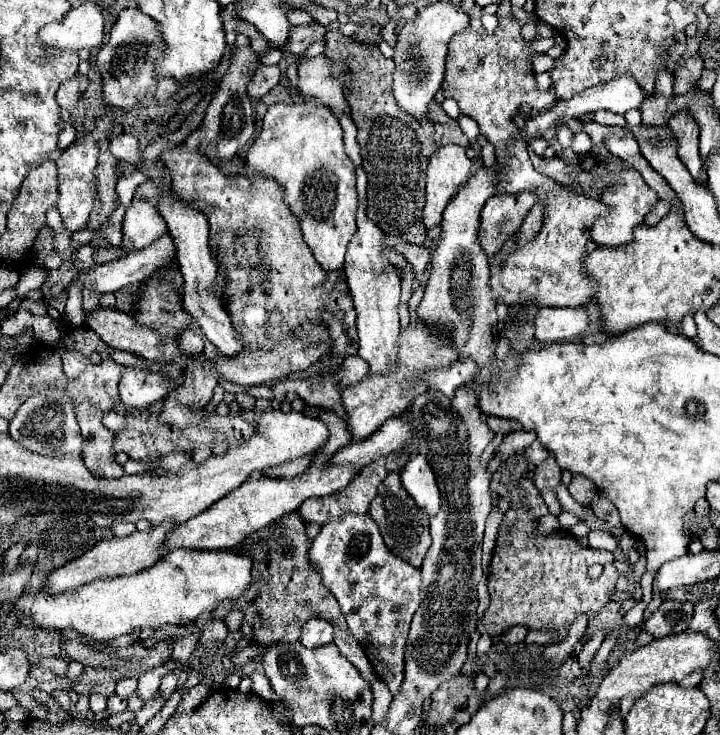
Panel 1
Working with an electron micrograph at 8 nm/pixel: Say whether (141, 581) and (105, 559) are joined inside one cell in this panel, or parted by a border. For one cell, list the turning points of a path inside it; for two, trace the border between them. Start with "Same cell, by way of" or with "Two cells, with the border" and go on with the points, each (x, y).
Two cells, with the border (42, 591), (51, 595), (58, 595), (77, 590), (80, 586), (96, 580), (134, 575), (136, 572), (151, 568), (160, 558), (163, 558), (164, 553)

